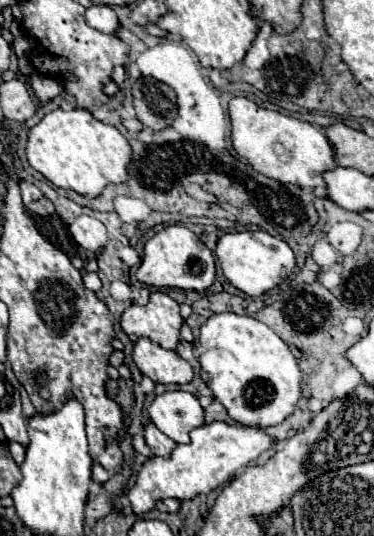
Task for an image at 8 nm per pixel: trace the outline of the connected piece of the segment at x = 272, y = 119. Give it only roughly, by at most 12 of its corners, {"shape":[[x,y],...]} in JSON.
{"shape":[[236,96],[232,146],[284,184],[326,186],[320,126]]}

